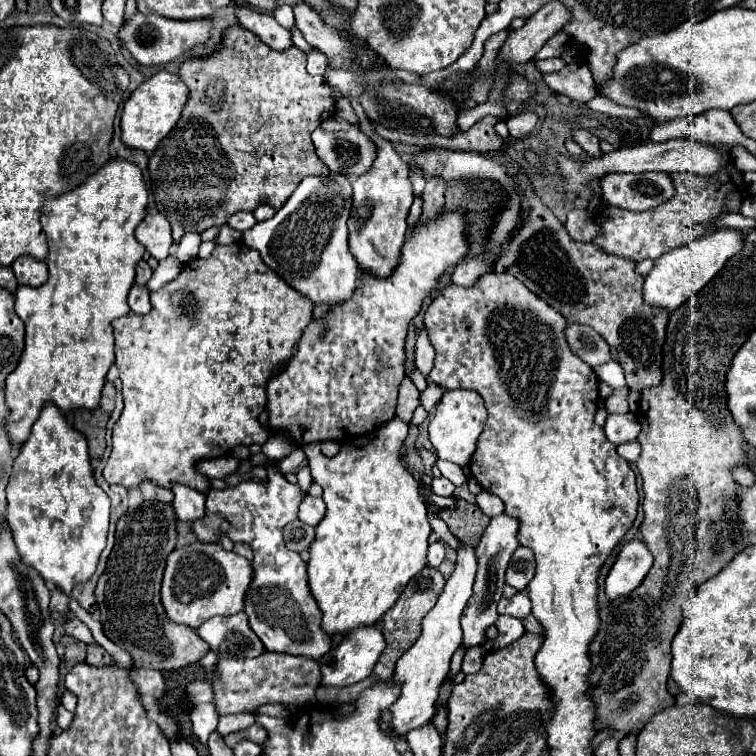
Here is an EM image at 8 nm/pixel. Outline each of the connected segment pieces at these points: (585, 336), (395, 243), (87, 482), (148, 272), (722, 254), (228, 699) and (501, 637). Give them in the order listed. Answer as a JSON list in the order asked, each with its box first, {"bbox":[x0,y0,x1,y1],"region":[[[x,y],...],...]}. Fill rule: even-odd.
[{"bbox":[564,323,610,367],"region":[[[568,323],[564,333],[566,333],[566,341],[568,341],[570,349],[590,367],[610,361],[608,343],[604,343],[602,337],[596,331],[592,331],[588,325]]]},{"bbox":[330,86,414,279],"region":[[[330,86],[330,90],[330,97],[335,103],[341,98],[347,98],[350,101],[356,116],[360,119],[360,129],[364,133],[368,133],[368,137],[378,147],[378,157],[372,163],[370,171],[352,181],[354,195],[352,195],[352,211],[350,211],[350,219],[348,219],[348,245],[350,245],[352,257],[358,263],[362,277],[370,275],[376,279],[386,279],[392,275],[392,271],[400,263],[400,253],[402,253],[404,239],[406,239],[406,229],[408,229],[406,217],[408,217],[410,205],[414,201],[412,183],[408,179],[410,165],[394,151],[394,147],[388,139],[384,139],[376,133],[358,102],[360,95],[358,88],[347,95],[343,95],[334,86]]]},{"bbox":[8,405,110,593],"region":[[[46,405],[32,427],[32,435],[14,459],[14,473],[8,483],[8,523],[14,531],[18,553],[44,581],[56,583],[70,593],[76,583],[88,581],[106,547],[110,501],[96,485],[84,435],[76,431],[56,409]],[[74,527],[82,529],[80,539],[70,539]]]},{"bbox":[136,261,152,285],"region":[[[140,261],[138,265],[136,265],[136,285],[146,285],[148,281],[150,281],[150,277],[152,277],[152,269],[150,269],[150,265],[146,263],[146,261]]]},{"bbox":[642,229,742,313],"region":[[[718,229],[714,235],[702,237],[694,243],[688,243],[684,247],[674,249],[672,253],[666,253],[656,259],[652,271],[644,279],[644,291],[642,299],[646,305],[662,307],[668,313],[674,313],[680,305],[684,305],[694,293],[698,293],[722,267],[724,263],[742,251],[742,239],[740,229]]]},{"bbox":[210,653,320,713],"region":[[[262,653],[256,659],[244,657],[226,657],[218,659],[216,677],[210,681],[214,691],[216,713],[256,713],[262,705],[268,703],[290,703],[290,705],[308,705],[316,703],[314,691],[320,683],[320,663],[308,657],[284,655],[284,653]]]},{"bbox":[484,617,524,651],"region":[[[498,617],[496,627],[498,627],[498,635],[484,643],[486,651],[496,651],[496,649],[500,649],[504,645],[510,645],[520,635],[524,635],[524,625],[514,617]]]}]

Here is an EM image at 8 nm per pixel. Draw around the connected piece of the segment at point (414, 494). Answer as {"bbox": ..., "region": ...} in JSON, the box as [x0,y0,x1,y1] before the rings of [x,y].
{"bbox":[302,417,432,637],"region":[[[396,417],[396,419],[388,421],[388,423],[384,423],[380,429],[376,429],[376,439],[372,441],[372,445],[366,445],[366,447],[344,445],[336,457],[324,457],[324,455],[320,453],[320,445],[318,445],[318,443],[316,443],[316,445],[304,445],[304,447],[302,447],[302,451],[306,453],[308,465],[310,465],[310,469],[312,469],[314,481],[324,489],[324,503],[326,503],[326,507],[328,507],[324,519],[322,519],[322,521],[318,523],[318,527],[316,527],[316,539],[312,541],[312,545],[310,545],[310,549],[308,549],[308,551],[310,551],[310,559],[308,559],[308,585],[310,585],[312,597],[316,599],[316,603],[318,603],[318,607],[320,607],[320,611],[322,611],[322,629],[324,629],[324,633],[330,635],[330,637],[336,637],[336,635],[348,637],[348,635],[350,635],[354,629],[358,629],[358,627],[376,625],[376,623],[382,619],[382,615],[384,615],[388,609],[392,609],[392,605],[398,601],[398,597],[400,597],[400,593],[404,591],[406,583],[408,583],[416,573],[420,573],[424,567],[428,567],[428,559],[426,559],[426,555],[428,555],[428,535],[430,535],[432,529],[430,529],[430,523],[428,523],[428,519],[426,519],[426,503],[424,503],[424,499],[420,497],[420,483],[418,483],[418,481],[404,469],[404,465],[400,463],[400,447],[402,447],[402,443],[404,443],[406,435],[408,435],[408,425]]]}

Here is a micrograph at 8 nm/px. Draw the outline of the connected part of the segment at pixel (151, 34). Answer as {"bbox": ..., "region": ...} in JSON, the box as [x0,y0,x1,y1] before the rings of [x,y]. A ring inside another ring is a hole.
{"bbox":[118,13,212,65],"region":[[[136,13],[126,25],[122,25],[118,37],[124,43],[124,47],[132,53],[132,57],[142,65],[164,65],[168,61],[174,61],[180,57],[180,53],[186,53],[194,47],[202,47],[210,41],[212,35],[212,17],[200,17],[190,21],[178,21],[168,19],[162,15],[142,15]]]}

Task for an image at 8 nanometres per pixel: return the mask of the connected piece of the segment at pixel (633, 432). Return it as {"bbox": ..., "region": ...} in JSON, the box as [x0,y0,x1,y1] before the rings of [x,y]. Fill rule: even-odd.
{"bbox":[604,413,640,445],"region":[[[626,413],[626,415],[608,415],[606,423],[604,423],[604,431],[608,441],[612,441],[614,445],[622,445],[626,441],[634,441],[640,433],[640,423],[636,421],[634,413]]]}

